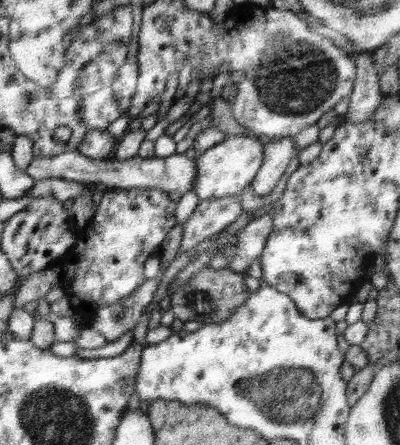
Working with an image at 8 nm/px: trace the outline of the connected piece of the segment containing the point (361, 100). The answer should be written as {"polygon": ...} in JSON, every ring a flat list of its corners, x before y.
{"polygon":[[349,53,349,56,356,62,357,76,347,113,342,119,362,123,372,117,372,113,378,109,378,103,382,101,378,73,381,69,366,54]]}

